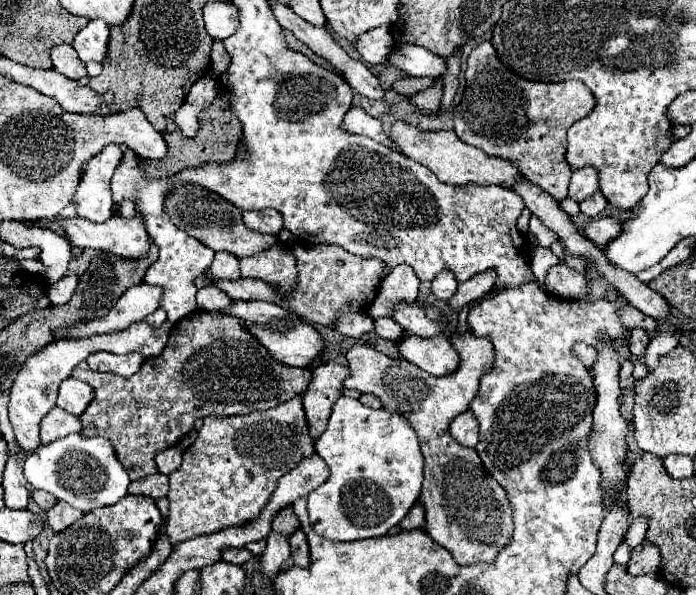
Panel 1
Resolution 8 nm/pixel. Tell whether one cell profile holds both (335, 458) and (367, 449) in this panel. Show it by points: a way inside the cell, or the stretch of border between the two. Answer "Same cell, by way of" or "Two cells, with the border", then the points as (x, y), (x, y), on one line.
Same cell, by way of (336, 459)

